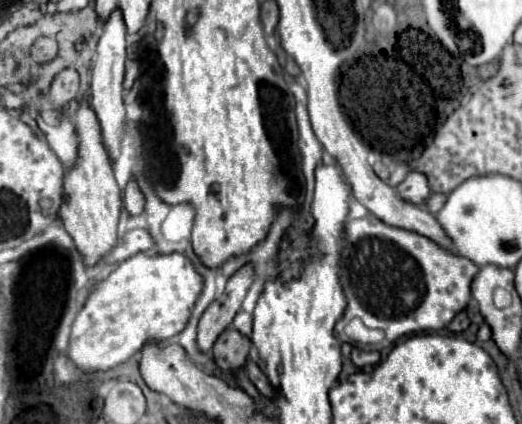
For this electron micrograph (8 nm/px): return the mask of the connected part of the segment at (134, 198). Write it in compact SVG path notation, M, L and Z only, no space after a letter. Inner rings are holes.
M131 178L129 184L127 184L127 188L125 188L123 204L125 204L125 210L127 210L131 216L139 216L139 214L145 210L145 196L143 196L139 184L135 182L135 178Z

